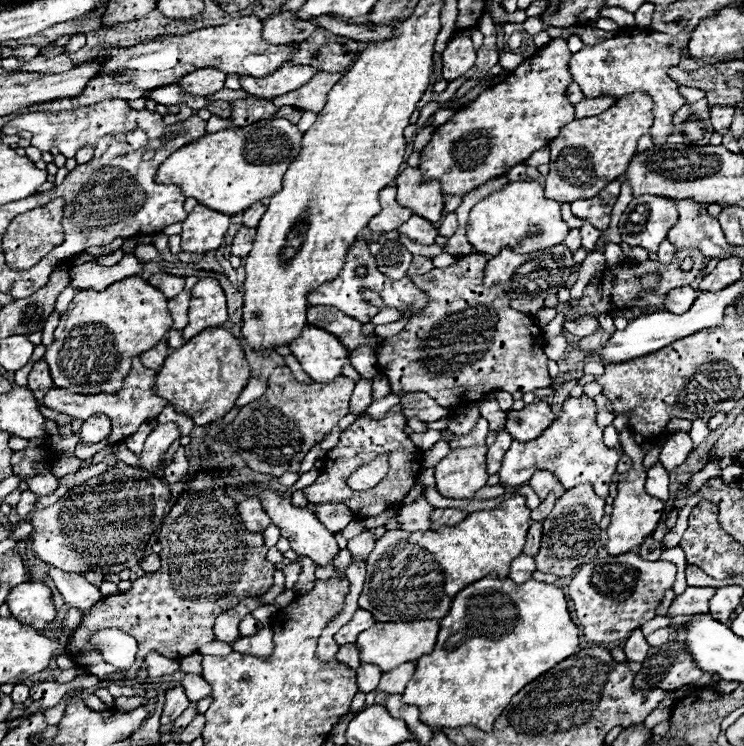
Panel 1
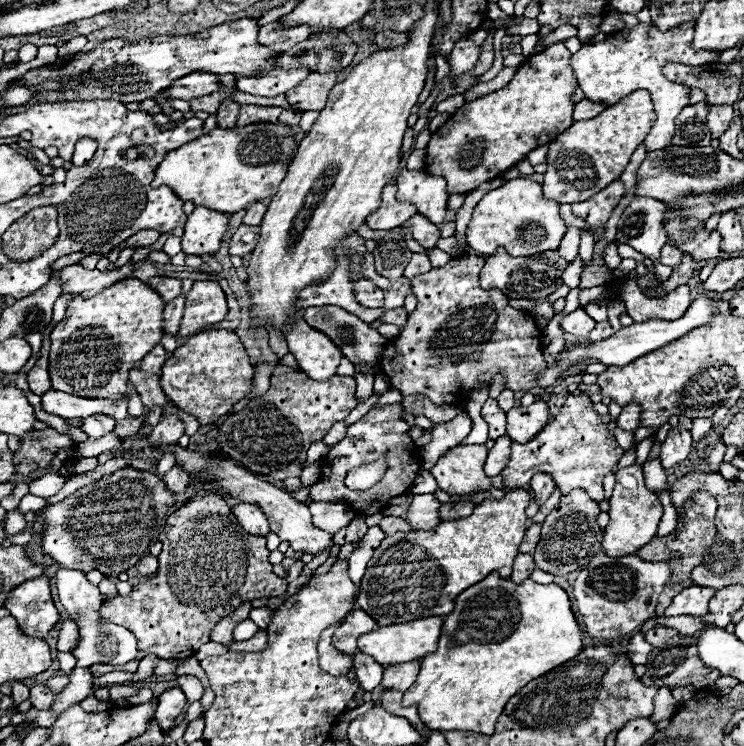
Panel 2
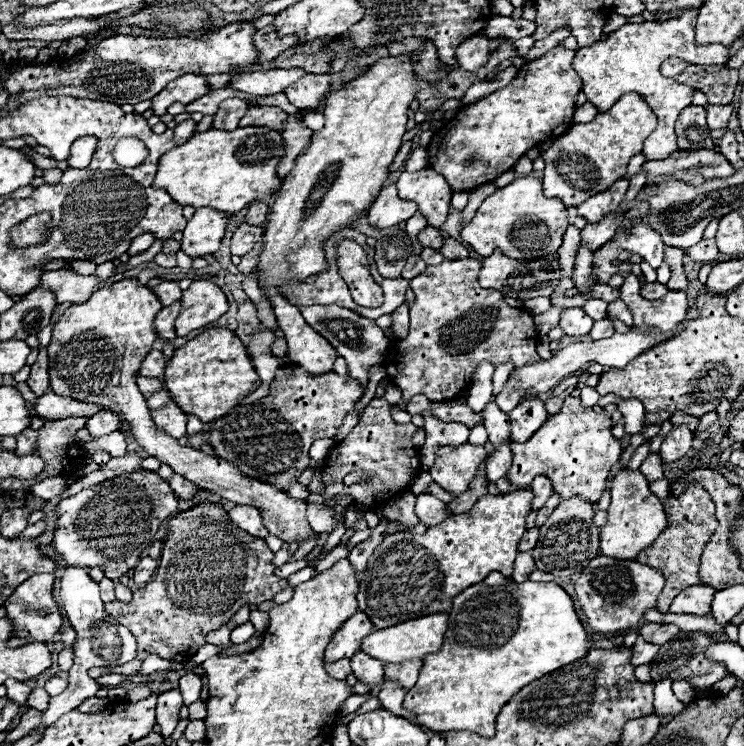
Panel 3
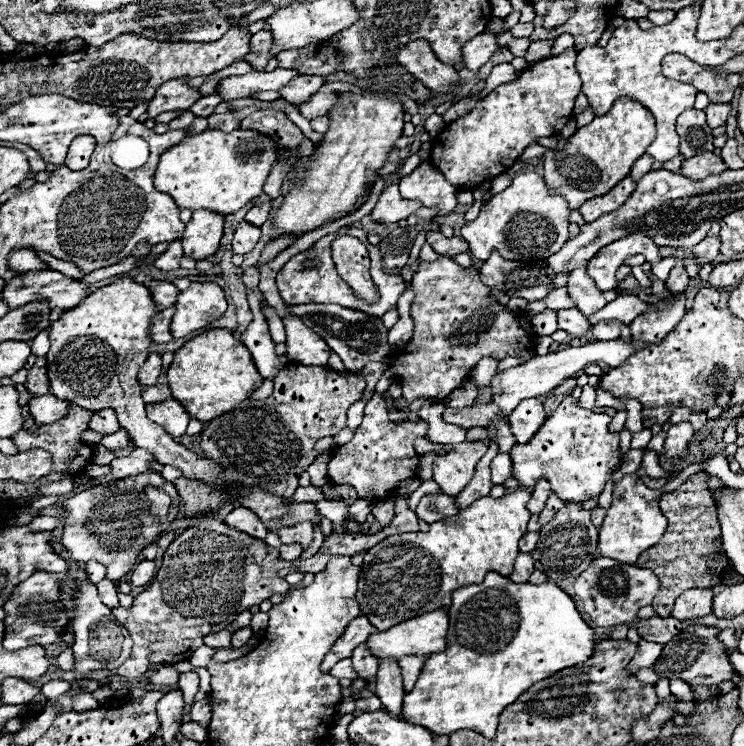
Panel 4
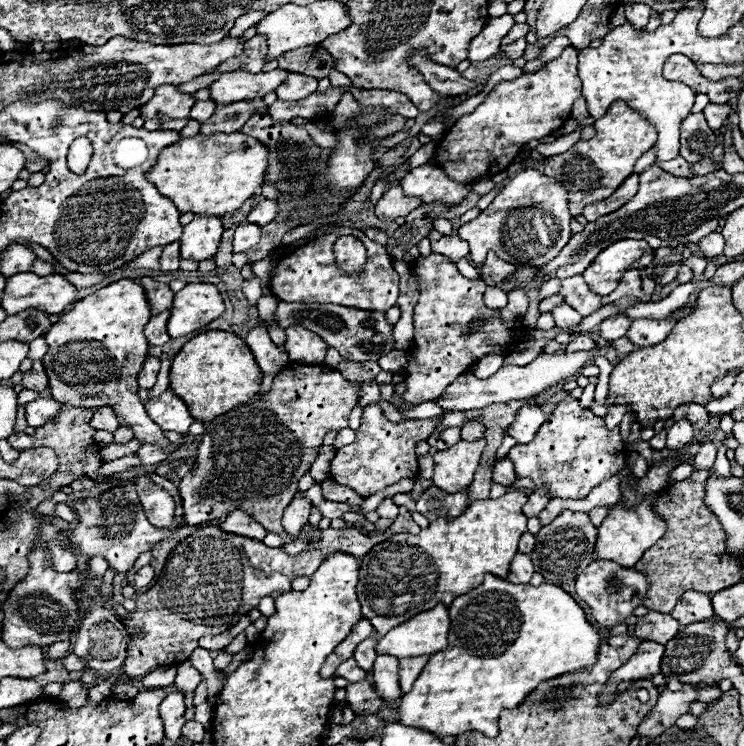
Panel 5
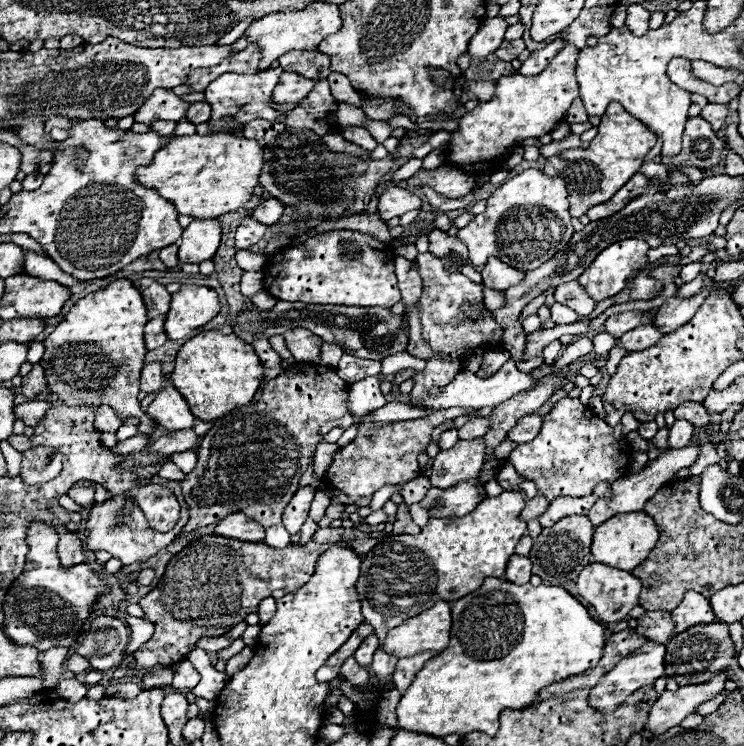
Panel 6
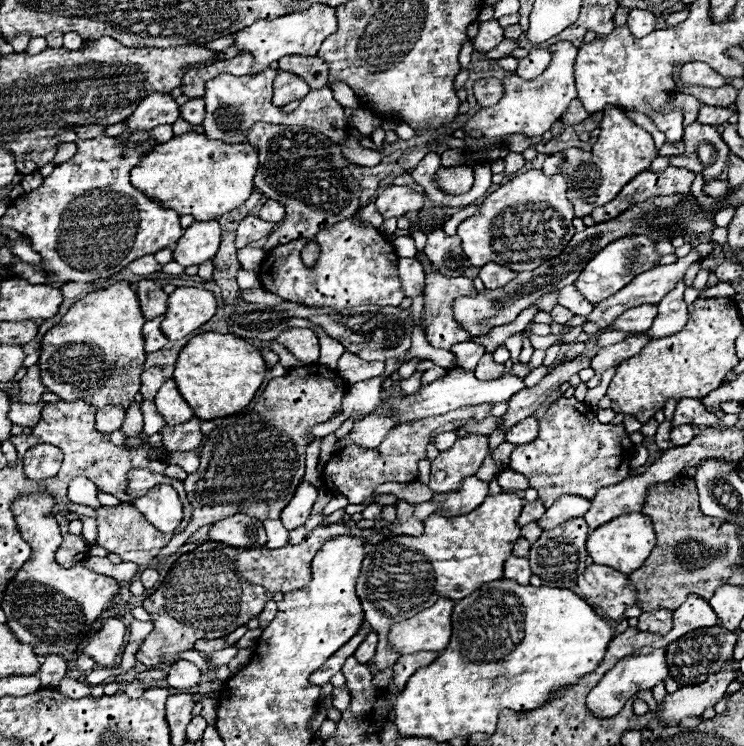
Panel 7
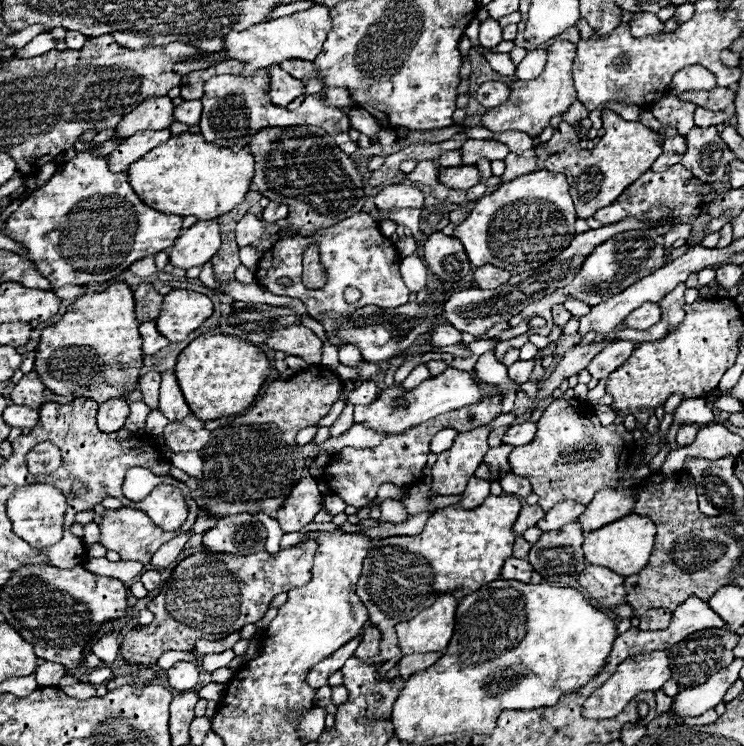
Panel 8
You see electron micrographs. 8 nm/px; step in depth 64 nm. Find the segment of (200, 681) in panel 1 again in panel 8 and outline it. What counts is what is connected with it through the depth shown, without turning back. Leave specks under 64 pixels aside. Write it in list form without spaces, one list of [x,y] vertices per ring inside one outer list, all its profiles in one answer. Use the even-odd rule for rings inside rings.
[[[178,662],[174,664],[170,670],[166,670],[166,676],[168,676],[168,682],[170,682],[170,688],[174,690],[192,690],[196,688],[198,684],[198,666],[192,664],[192,662]]]

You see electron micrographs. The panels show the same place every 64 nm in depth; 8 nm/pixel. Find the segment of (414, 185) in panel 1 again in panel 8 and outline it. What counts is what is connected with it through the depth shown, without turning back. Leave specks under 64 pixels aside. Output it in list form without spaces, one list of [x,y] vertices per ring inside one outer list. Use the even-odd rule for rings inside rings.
[[[452,166],[452,168],[440,168],[438,172],[440,184],[454,188],[454,190],[468,190],[478,184],[478,168],[476,166]]]

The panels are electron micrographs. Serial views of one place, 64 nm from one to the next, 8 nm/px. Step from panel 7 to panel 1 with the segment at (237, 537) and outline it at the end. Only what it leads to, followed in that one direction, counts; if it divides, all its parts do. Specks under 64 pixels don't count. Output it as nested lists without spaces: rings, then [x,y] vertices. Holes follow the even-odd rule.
[[[250,496],[244,502],[240,502],[238,512],[240,512],[246,528],[252,532],[264,532],[272,524],[262,506],[262,500],[258,496]]]

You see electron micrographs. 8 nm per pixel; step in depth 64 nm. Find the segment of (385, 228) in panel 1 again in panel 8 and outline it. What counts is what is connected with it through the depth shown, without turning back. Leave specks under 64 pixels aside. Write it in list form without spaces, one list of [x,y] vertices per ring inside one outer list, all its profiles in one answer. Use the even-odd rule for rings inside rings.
[[[392,184],[376,194],[376,208],[382,212],[398,212],[402,208],[422,208],[424,194],[418,188]]]

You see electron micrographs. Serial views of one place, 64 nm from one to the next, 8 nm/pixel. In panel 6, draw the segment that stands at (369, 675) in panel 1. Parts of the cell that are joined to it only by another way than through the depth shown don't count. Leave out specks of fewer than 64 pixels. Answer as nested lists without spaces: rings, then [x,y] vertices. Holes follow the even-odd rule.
[[[372,634],[372,636],[368,636],[360,646],[358,646],[358,650],[356,650],[356,654],[354,654],[354,658],[356,658],[356,662],[360,664],[360,666],[370,666],[372,664],[372,656],[374,656],[374,652],[378,650],[378,638],[376,638],[376,634]]]

